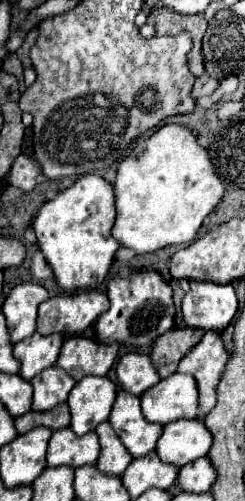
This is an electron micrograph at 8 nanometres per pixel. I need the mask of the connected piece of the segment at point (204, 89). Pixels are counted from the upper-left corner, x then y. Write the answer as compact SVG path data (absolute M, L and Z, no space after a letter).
M202 75L202 77L198 77L196 79L196 83L194 83L194 87L192 87L192 99L200 99L200 97L206 97L206 95L210 95L214 89L216 89L216 85L218 85L218 81L216 79L212 79L212 77L208 77L208 75Z

